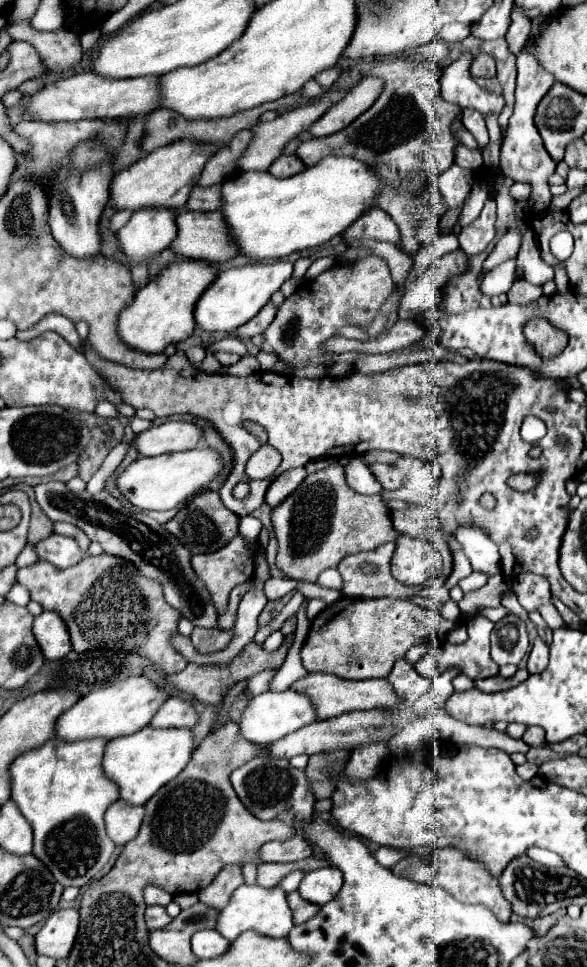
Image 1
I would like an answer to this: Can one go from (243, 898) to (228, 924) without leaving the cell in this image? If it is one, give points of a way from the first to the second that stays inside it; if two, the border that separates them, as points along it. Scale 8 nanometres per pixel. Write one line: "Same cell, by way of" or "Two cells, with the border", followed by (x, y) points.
Same cell, by way of (242, 913)

